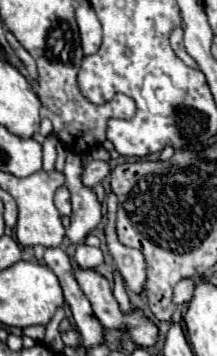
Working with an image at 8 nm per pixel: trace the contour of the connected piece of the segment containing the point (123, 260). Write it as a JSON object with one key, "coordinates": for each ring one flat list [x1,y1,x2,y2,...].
{"coordinates":[[108,194,108,224,106,224,106,242,110,248,110,254,114,258,116,268,120,270,124,284,132,290,132,292,142,292,142,286,146,282,146,264,144,258,138,250,124,246,118,236,116,236,116,194]]}

